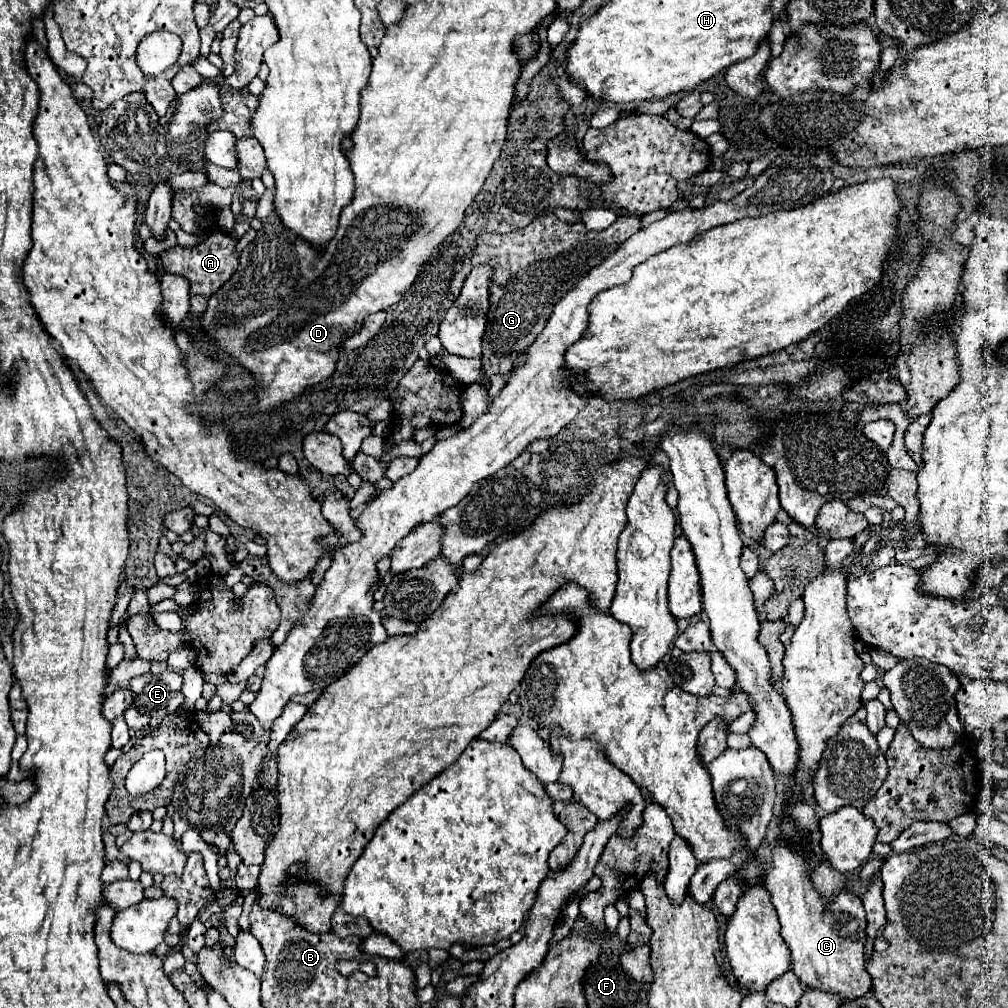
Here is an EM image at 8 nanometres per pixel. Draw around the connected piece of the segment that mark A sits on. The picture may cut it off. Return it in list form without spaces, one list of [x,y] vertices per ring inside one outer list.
[[[197,201],[195,205],[195,213],[199,215],[199,221],[201,221],[201,229],[195,233],[201,237],[201,243],[195,245],[195,247],[183,247],[183,245],[175,245],[173,249],[167,249],[163,251],[163,265],[165,265],[165,271],[167,273],[173,273],[173,275],[181,275],[189,281],[191,285],[191,295],[213,295],[235,271],[239,259],[237,259],[237,253],[235,253],[235,247],[237,247],[237,241],[235,237],[231,237],[227,231],[223,231],[219,225],[217,225],[217,211],[207,211],[207,205]]]

